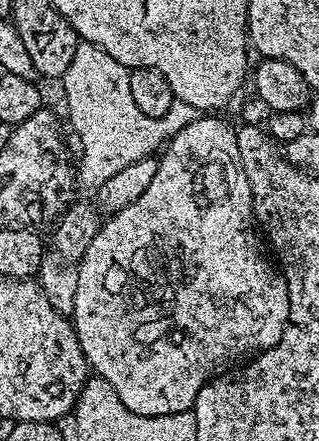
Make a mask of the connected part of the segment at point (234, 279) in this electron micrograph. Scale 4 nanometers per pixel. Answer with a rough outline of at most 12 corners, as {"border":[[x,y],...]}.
{"border":[[236,127],[167,140],[70,318],[146,417],[278,345]]}

